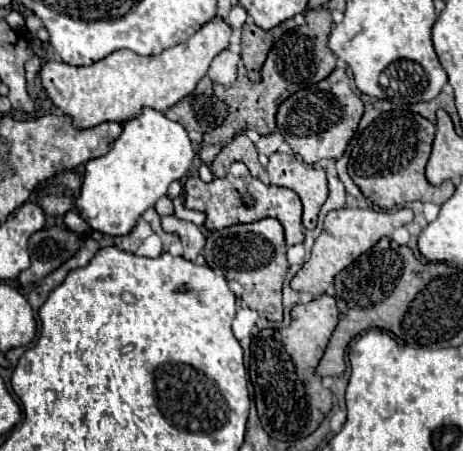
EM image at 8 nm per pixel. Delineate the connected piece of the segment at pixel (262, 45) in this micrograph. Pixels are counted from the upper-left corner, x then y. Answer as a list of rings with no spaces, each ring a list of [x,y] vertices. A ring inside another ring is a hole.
[[[288,19],[286,23],[282,23],[270,31],[256,27],[252,21],[246,21],[242,25],[242,61],[248,71],[248,79],[260,81],[260,67],[262,67],[268,51],[272,49],[274,41],[278,41],[284,35],[284,31],[288,31],[292,27],[294,27],[292,19]]]

